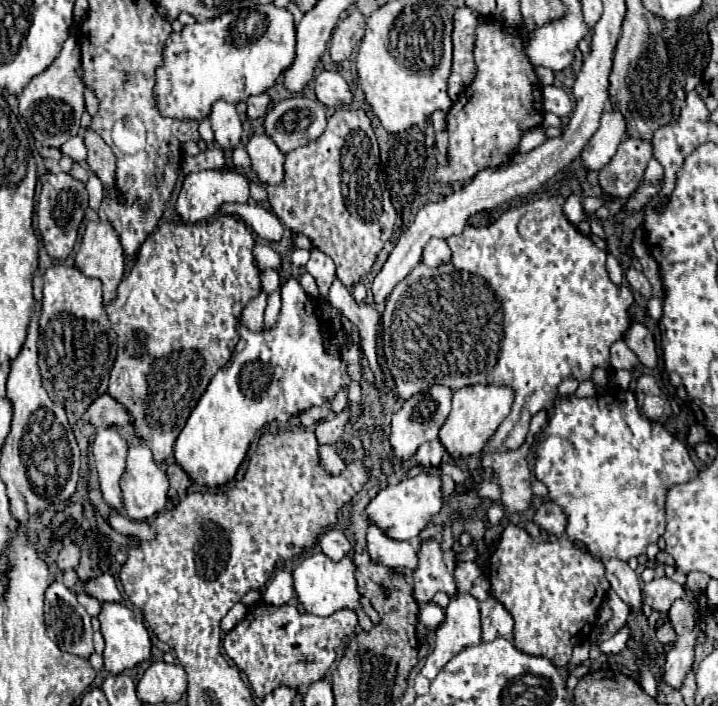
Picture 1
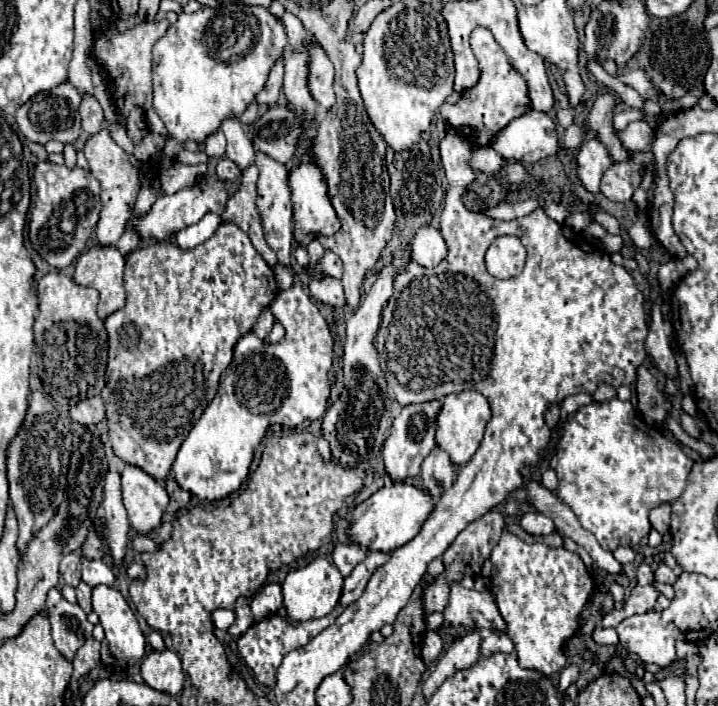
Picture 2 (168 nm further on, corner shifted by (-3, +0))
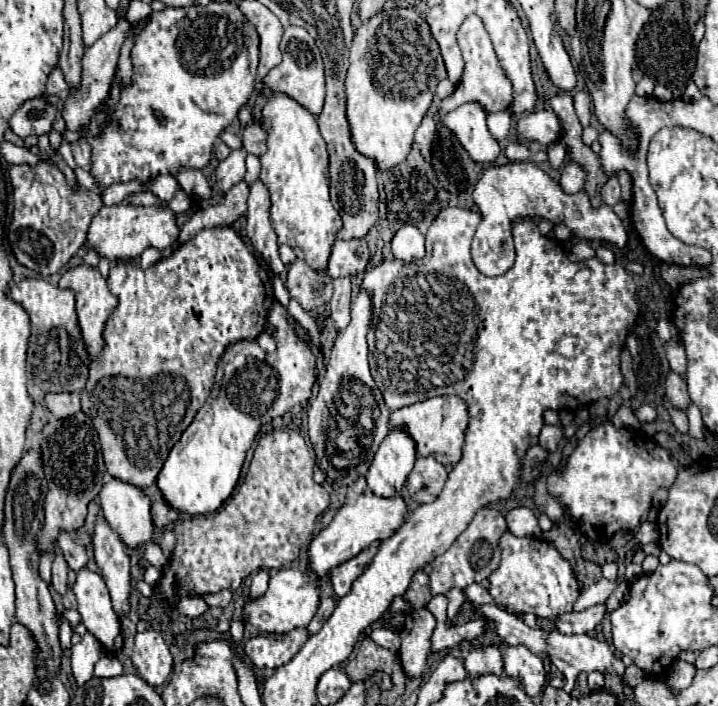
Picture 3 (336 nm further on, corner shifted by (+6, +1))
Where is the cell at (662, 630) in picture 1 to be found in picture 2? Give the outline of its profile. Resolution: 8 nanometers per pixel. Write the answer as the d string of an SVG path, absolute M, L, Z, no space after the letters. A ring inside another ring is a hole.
M677 641L676 642L676 655L678 659L683 659L688 656L692 656L698 653L698 647L696 643L690 644L685 641Z

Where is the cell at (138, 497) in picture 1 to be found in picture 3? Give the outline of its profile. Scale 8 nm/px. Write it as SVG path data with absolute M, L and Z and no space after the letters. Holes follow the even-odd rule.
M110 479L100 491L100 503L102 503L102 513L104 513L106 521L128 547L140 547L152 539L152 533L154 533L154 525L152 525L152 517L150 517L152 501L144 493L144 489L140 489L132 483L126 483L122 479Z

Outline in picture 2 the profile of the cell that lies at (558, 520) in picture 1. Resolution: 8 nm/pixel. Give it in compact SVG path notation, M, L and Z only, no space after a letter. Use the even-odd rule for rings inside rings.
M531 510L531 512L527 512L527 514L521 518L521 528L523 528L527 534L533 534L533 536L551 534L551 532L555 530L553 520L547 518L545 514L537 512L537 510Z

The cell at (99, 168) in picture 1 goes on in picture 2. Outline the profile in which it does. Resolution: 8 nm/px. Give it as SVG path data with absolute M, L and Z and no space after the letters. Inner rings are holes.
M81 94L79 112L81 112L81 120L83 120L83 130L87 134L97 134L103 128L103 110L95 96Z

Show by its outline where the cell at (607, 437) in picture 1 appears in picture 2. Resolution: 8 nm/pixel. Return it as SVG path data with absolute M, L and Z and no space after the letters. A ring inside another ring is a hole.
M613 398L611 402L603 404L593 402L589 406L603 408L585 408L597 412L571 416L561 426L557 454L551 458L551 468L557 472L559 478L559 486L555 492L559 500L571 506L581 526L595 534L601 548L615 550L619 546L637 546L641 538L645 538L651 530L647 516L649 510L663 502L673 502L683 494L693 462L683 454L677 442L661 440L661 434L641 420L639 412L631 406L631 402L621 402Z

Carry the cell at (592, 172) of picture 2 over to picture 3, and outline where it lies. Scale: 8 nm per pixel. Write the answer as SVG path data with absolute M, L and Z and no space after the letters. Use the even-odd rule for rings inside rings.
M568 161L562 169L560 185L562 185L562 189L566 189L566 193L578 193L578 191L584 189L586 177L588 177L588 171L582 165Z

